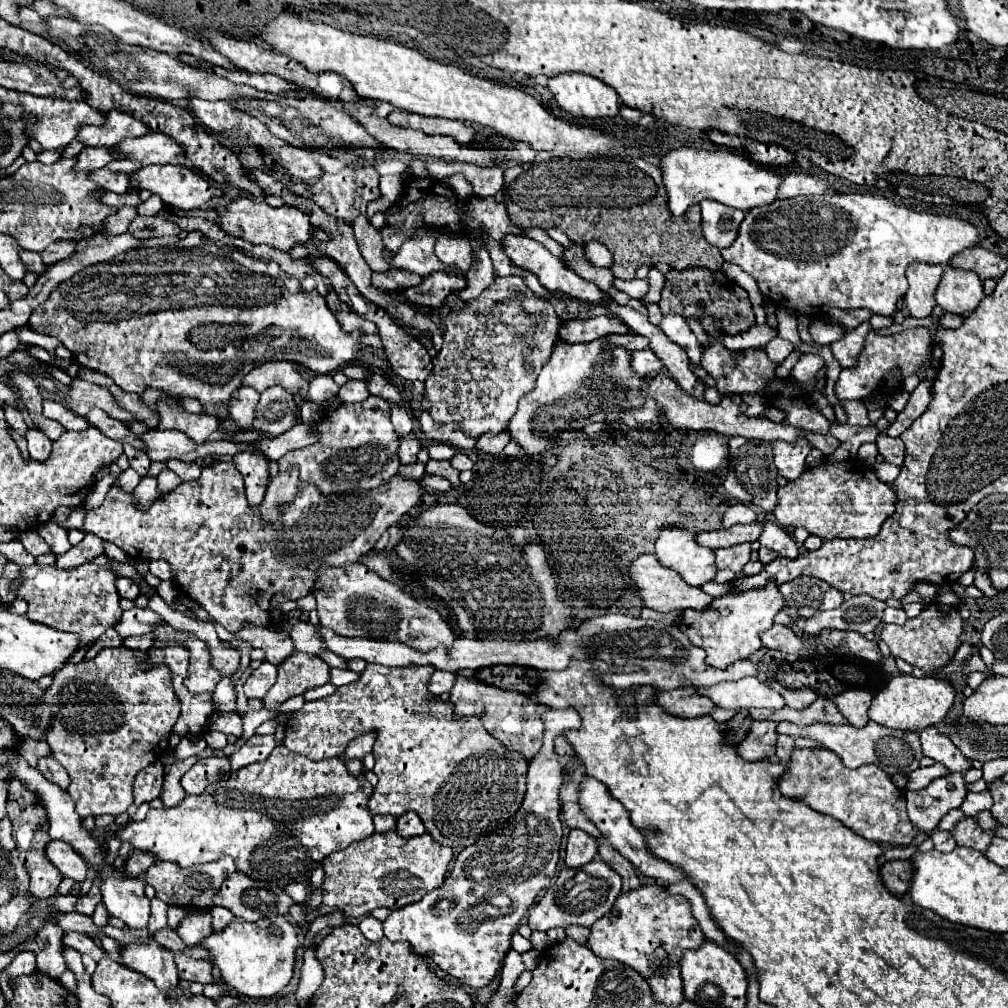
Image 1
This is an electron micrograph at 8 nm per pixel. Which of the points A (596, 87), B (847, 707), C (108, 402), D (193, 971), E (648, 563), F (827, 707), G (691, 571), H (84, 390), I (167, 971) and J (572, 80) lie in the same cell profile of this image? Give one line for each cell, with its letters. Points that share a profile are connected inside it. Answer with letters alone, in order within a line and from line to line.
A J
B
C H
D
E
F
G
I

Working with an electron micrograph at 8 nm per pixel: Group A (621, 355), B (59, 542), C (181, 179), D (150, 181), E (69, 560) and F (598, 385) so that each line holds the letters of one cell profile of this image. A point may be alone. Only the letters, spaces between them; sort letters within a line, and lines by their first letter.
A F
B
C D
E

